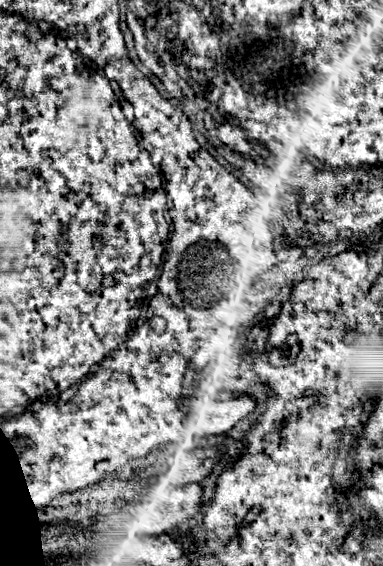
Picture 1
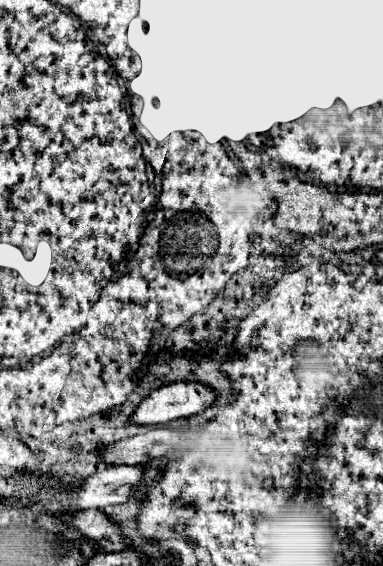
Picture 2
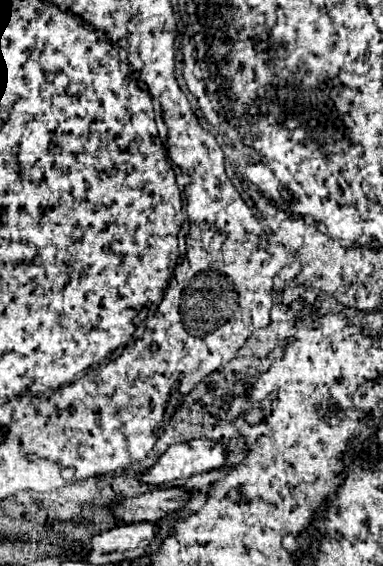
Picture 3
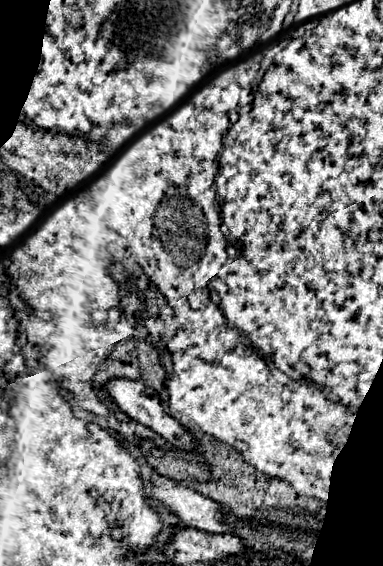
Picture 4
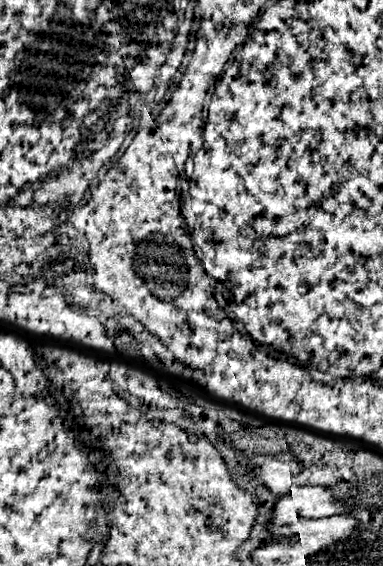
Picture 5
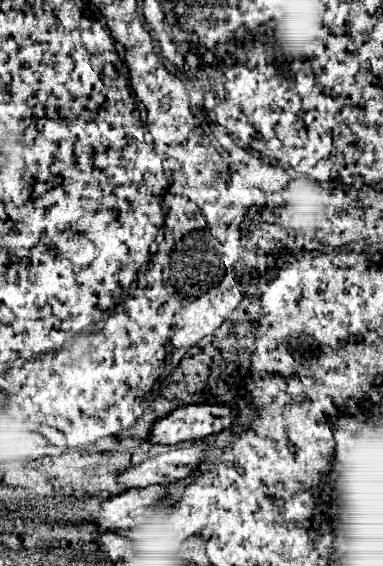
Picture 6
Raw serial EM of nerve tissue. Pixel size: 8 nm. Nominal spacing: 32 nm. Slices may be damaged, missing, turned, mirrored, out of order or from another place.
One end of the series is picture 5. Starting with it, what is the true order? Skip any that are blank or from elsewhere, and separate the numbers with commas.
5, 4, 1, 3, 2, 6

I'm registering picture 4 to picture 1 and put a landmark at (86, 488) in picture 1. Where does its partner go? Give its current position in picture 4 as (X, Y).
(256, 470)

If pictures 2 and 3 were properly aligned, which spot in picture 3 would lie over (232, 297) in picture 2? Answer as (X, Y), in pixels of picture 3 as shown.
(252, 354)

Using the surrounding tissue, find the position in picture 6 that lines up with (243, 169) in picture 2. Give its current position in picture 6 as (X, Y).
(233, 164)

